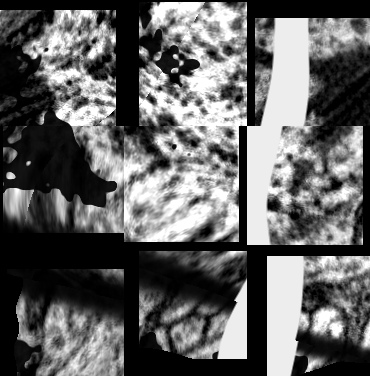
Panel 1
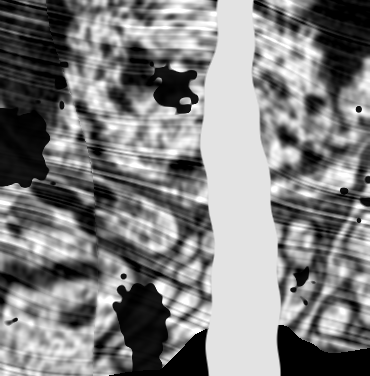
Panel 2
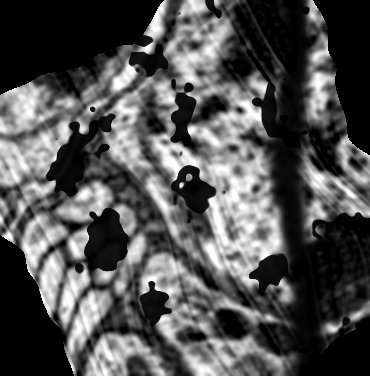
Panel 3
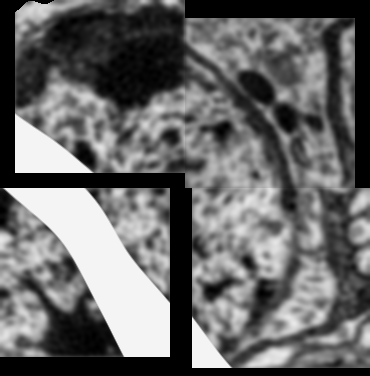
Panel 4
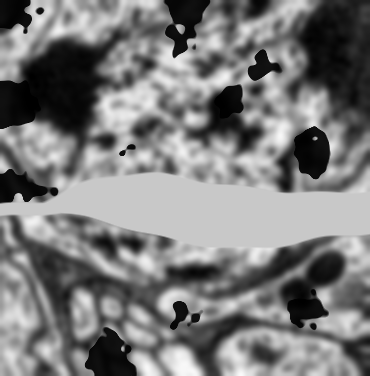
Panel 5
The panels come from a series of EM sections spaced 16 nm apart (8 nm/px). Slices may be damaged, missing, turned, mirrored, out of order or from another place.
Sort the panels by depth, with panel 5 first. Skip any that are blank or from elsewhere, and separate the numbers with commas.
5, 2, 1, 3, 4

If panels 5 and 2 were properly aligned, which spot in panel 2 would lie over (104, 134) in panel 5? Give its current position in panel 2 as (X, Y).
(314, 96)

